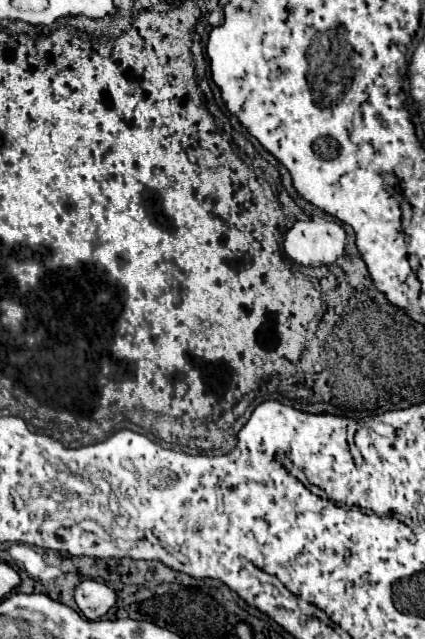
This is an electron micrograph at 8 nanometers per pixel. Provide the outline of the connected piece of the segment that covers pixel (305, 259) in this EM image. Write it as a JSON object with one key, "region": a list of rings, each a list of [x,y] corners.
{"region":[[[327,218],[299,220],[287,232],[283,250],[297,266],[331,266],[345,250],[345,230]]]}

